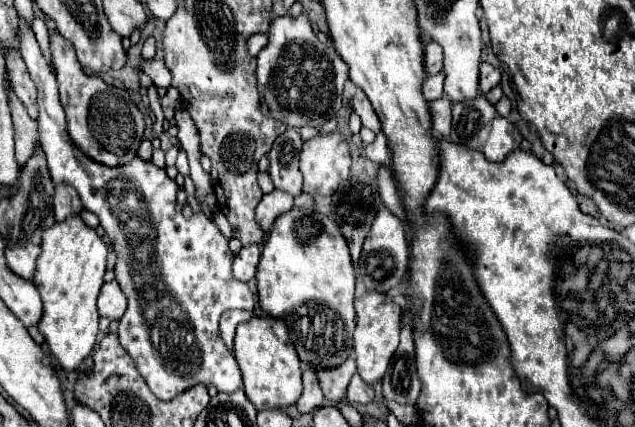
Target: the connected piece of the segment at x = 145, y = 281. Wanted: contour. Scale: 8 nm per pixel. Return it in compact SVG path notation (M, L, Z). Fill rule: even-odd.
M18 17L18 41L20 41L20 53L28 65L28 73L38 89L36 127L40 131L40 143L48 157L52 181L56 185L72 185L78 191L82 207L98 215L100 225L104 227L106 235L112 239L112 247L118 255L114 273L122 293L128 299L128 309L120 319L120 327L118 327L120 345L128 351L136 369L148 383L148 387L162 401L172 401L176 395L180 395L182 391L198 383L214 385L220 393L234 393L242 389L242 371L238 369L232 351L228 351L228 347L224 347L224 341L220 339L218 321L220 315L228 309L252 309L254 295L246 283L234 279L232 275L230 265L234 253L228 247L228 239L206 215L192 215L190 219L186 219L176 211L178 185L174 179L166 175L166 169L158 169L152 161L144 161L136 157L132 159L132 163L126 163L124 167L104 167L102 163L88 159L88 155L84 155L72 143L66 131L64 109L58 99L58 83L54 71L50 63L44 59L44 53L36 41L34 31L26 25L22 17ZM134 253L138 253L138 293L136 293Z

